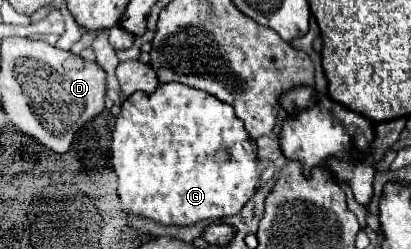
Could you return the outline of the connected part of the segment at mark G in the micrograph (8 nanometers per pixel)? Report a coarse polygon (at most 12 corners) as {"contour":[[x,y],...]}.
{"contour":[[181,83],[113,131],[125,211],[237,215],[261,179],[235,109]]}

